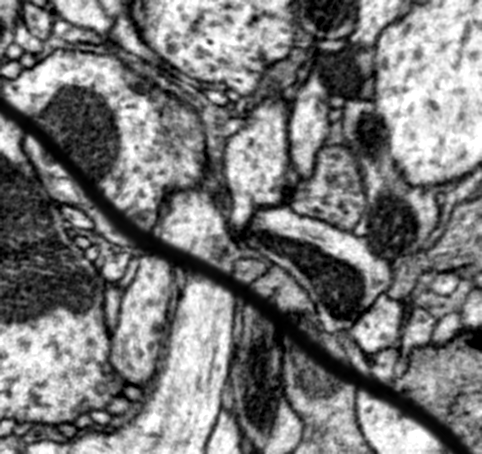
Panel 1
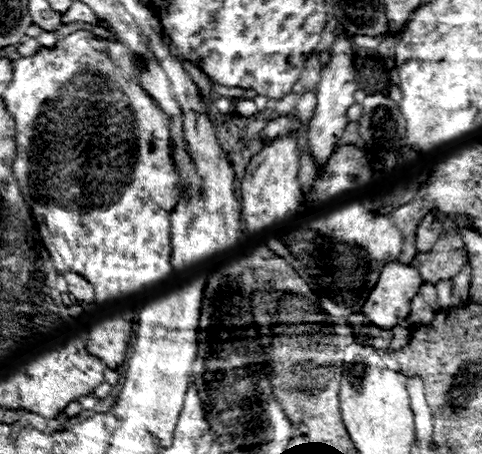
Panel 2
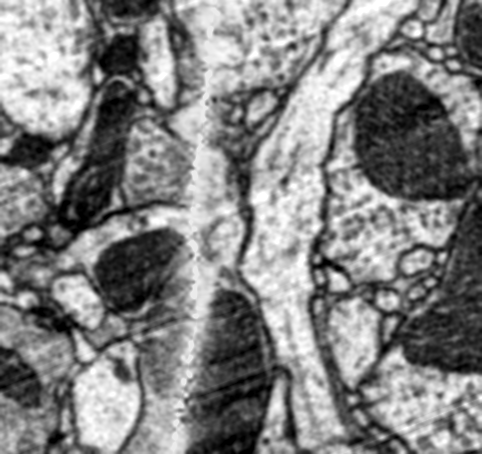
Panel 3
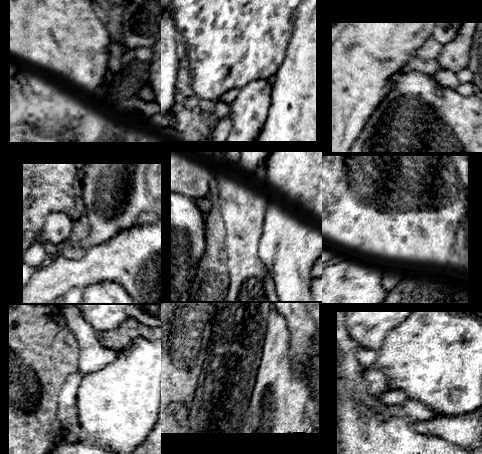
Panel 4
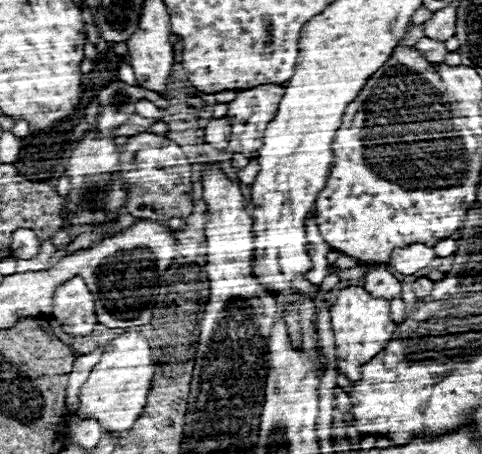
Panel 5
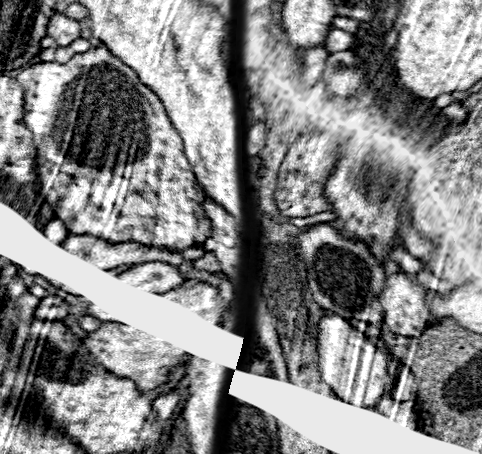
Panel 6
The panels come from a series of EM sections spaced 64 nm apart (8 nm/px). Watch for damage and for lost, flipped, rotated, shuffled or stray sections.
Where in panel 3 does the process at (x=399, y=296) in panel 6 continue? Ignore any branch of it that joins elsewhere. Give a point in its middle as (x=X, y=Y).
(x=83, y=305)

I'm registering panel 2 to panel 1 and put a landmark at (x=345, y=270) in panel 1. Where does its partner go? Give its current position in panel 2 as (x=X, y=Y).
(x=340, y=251)

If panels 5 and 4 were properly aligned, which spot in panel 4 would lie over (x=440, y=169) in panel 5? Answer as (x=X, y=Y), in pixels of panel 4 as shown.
(x=428, y=184)

